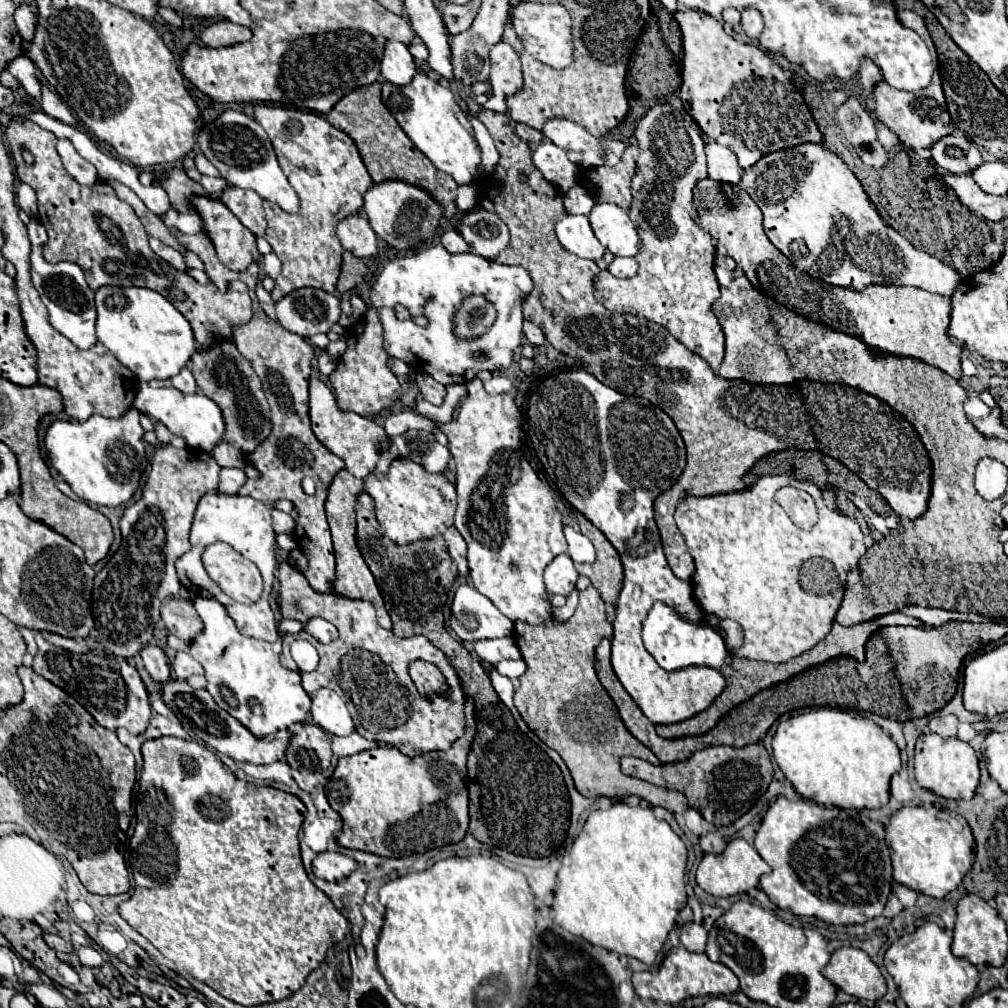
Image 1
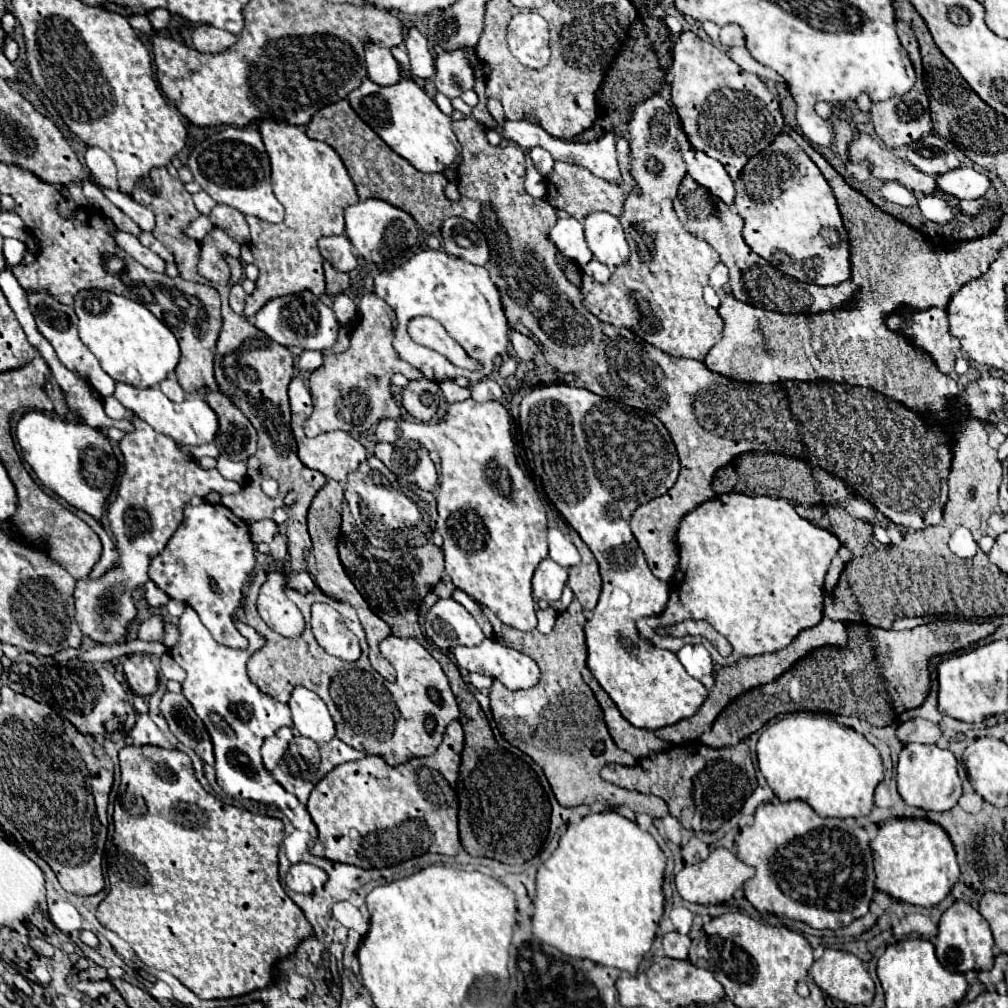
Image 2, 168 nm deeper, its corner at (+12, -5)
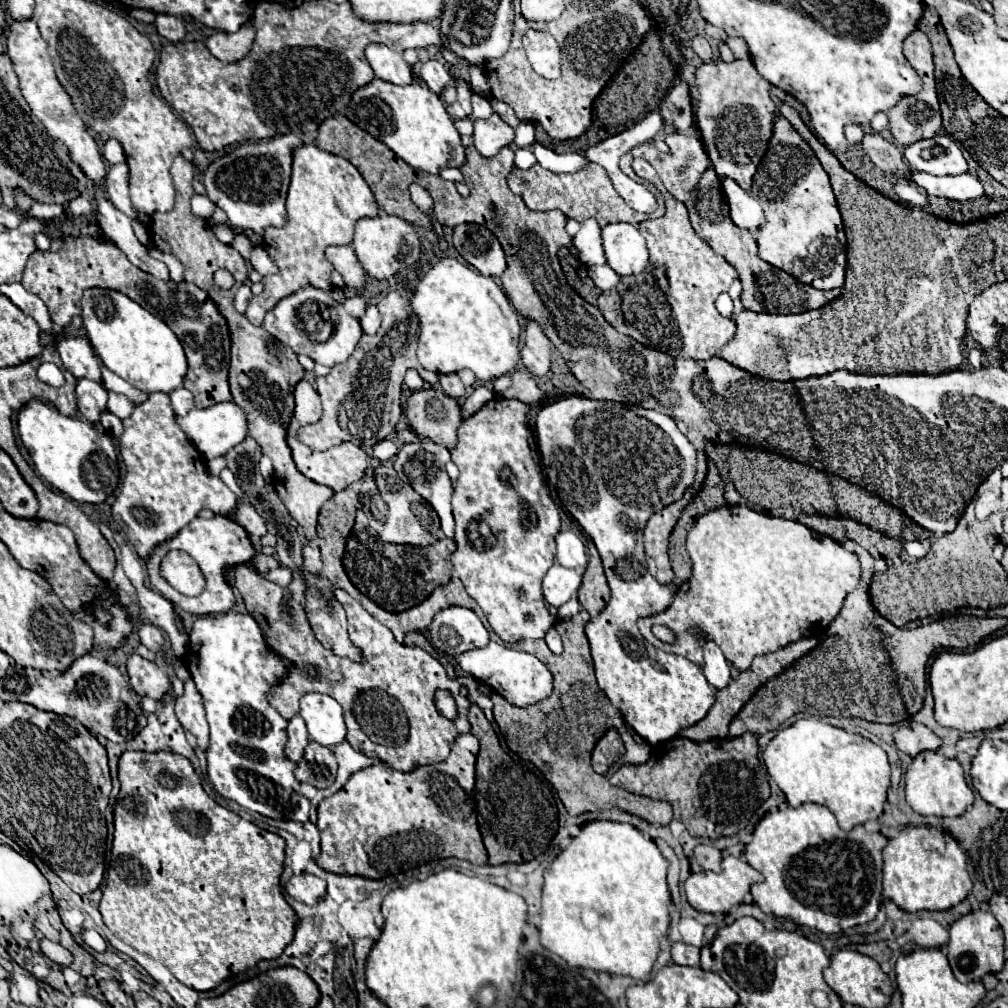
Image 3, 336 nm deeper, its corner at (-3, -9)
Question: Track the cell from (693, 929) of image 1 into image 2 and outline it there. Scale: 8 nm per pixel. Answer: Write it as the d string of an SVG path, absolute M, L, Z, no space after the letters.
M669 932L663 936L663 952L669 958L687 960L687 950L691 946L691 938L683 936L679 932Z

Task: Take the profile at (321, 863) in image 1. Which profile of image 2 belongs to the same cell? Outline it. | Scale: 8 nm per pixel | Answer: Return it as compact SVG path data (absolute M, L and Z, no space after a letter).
M305 862L293 864L289 868L289 872L285 874L287 888L293 892L299 892L299 894L309 894L315 888L321 888L325 882L327 882L325 870L311 866L311 864L305 864Z

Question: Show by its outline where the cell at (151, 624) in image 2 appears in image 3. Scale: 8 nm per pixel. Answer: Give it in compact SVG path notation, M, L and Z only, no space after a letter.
M144 624L138 634L140 634L140 642L142 642L148 650L152 650L152 652L158 652L158 650L162 648L162 644L164 644L162 630L156 628L156 626L152 626L152 624Z

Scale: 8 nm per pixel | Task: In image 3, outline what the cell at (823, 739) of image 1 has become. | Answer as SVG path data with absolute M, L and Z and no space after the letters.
M816 718L796 720L792 726L780 730L764 750L764 764L772 780L786 794L790 806L800 806L804 802L816 802L836 816L840 828L852 830L866 820L876 820L886 804L886 790L890 788L890 764L886 752L868 738L846 732L844 728L836 728L824 724Z

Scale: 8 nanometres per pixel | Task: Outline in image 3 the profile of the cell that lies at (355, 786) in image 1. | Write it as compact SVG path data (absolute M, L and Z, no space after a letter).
M376 762L350 776L350 780L318 806L318 830L322 834L322 852L316 864L334 874L358 874L364 878L394 876L438 858L462 858L472 864L486 864L486 848L482 844L474 800L462 790L456 778L438 772L434 766L418 766L412 772L394 770L386 762Z

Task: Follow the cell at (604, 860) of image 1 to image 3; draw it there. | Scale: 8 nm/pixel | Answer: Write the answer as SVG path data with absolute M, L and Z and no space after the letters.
M608 820L590 822L544 872L542 922L538 926L542 946L564 958L570 966L632 976L646 982L660 952L660 940L668 936L668 904L672 898L666 870L668 860L656 842L646 838L632 824Z

